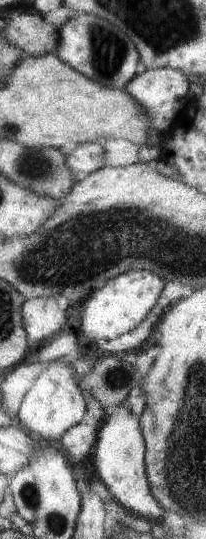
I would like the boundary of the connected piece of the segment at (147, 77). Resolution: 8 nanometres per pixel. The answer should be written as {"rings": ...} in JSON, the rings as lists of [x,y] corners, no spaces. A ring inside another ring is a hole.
{"rings":[[[156,68],[147,70],[142,75],[135,75],[124,88],[142,108],[148,118],[150,129],[162,135],[168,133],[180,112],[186,107],[189,101],[189,84],[187,77],[181,71],[172,68]]]}

